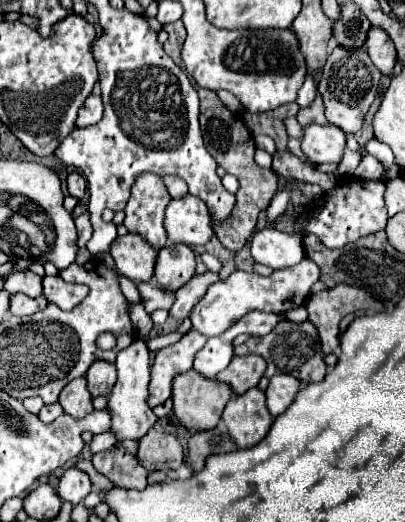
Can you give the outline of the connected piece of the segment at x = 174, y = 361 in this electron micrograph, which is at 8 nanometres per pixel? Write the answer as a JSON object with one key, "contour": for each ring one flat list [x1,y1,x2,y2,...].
{"contour":[[191,330,179,342,157,352,155,362,151,366,151,382,149,382,149,396,147,396,147,404,151,408,163,404,171,396,173,376,193,368,193,358,205,342,207,342,205,336]]}

